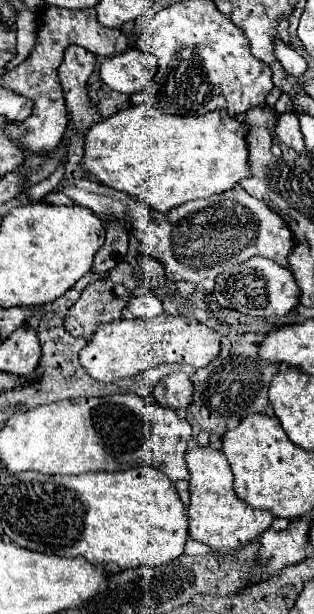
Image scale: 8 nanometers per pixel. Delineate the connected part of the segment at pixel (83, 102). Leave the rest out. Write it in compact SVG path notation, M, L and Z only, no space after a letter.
M69 46L59 66L59 80L65 92L65 104L69 108L69 122L79 136L101 120L99 110L91 104L87 94L87 78L91 76L93 66L95 54L81 46Z

